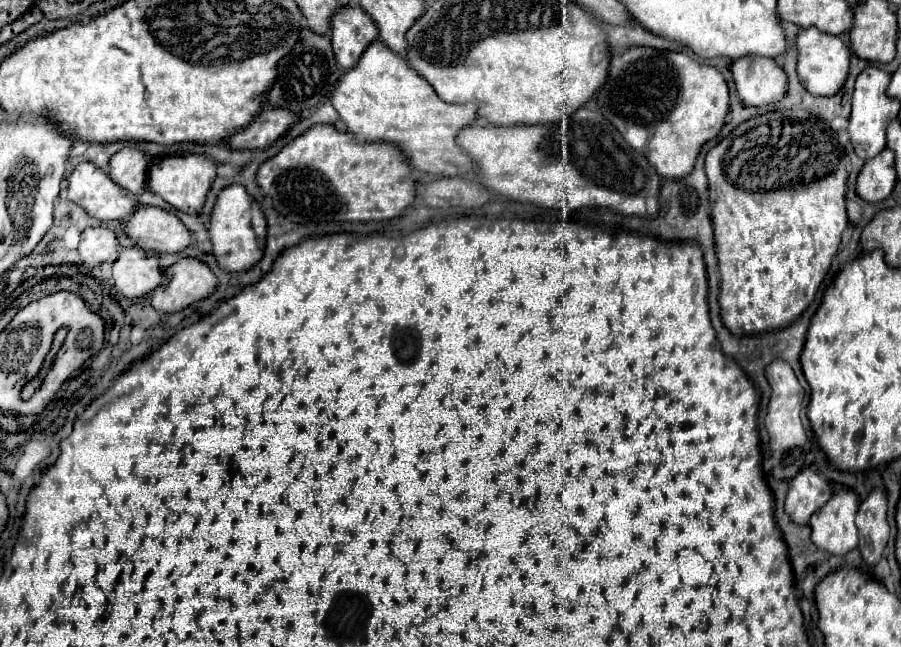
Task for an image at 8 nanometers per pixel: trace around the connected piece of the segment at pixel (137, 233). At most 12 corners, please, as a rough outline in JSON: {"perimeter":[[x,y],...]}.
{"perimeter":[[138,207],[124,231],[138,247],[182,253],[196,241],[174,213]]}

